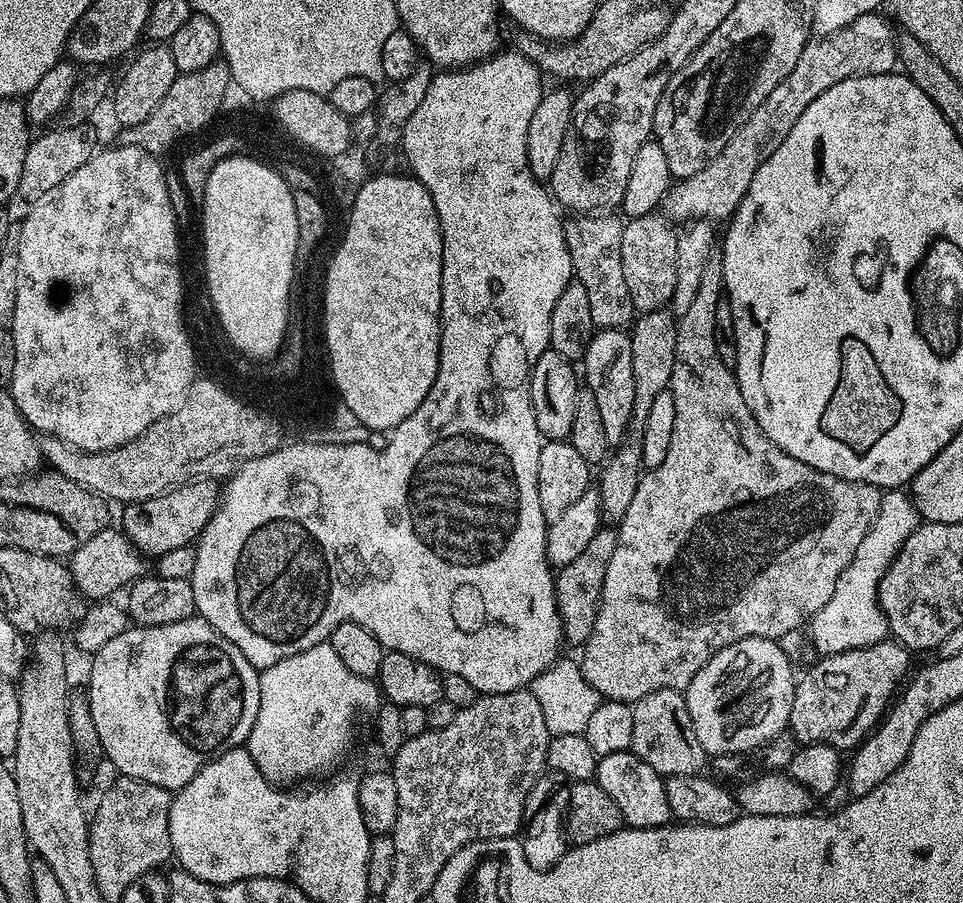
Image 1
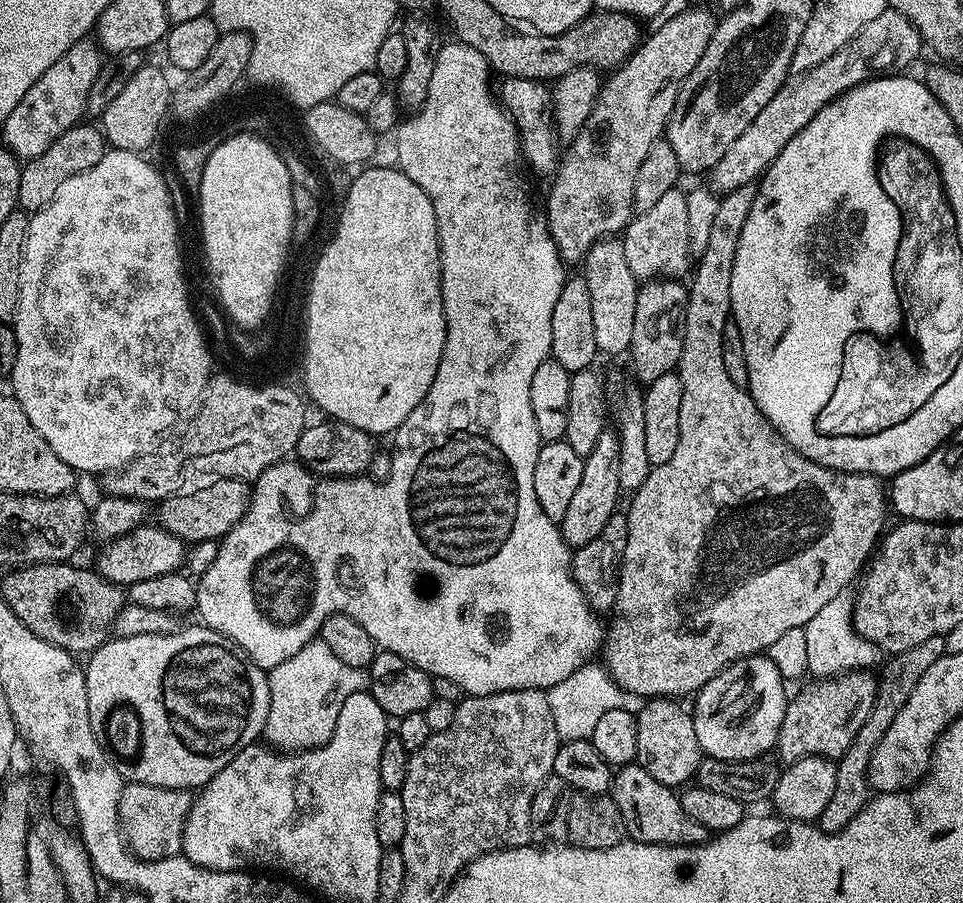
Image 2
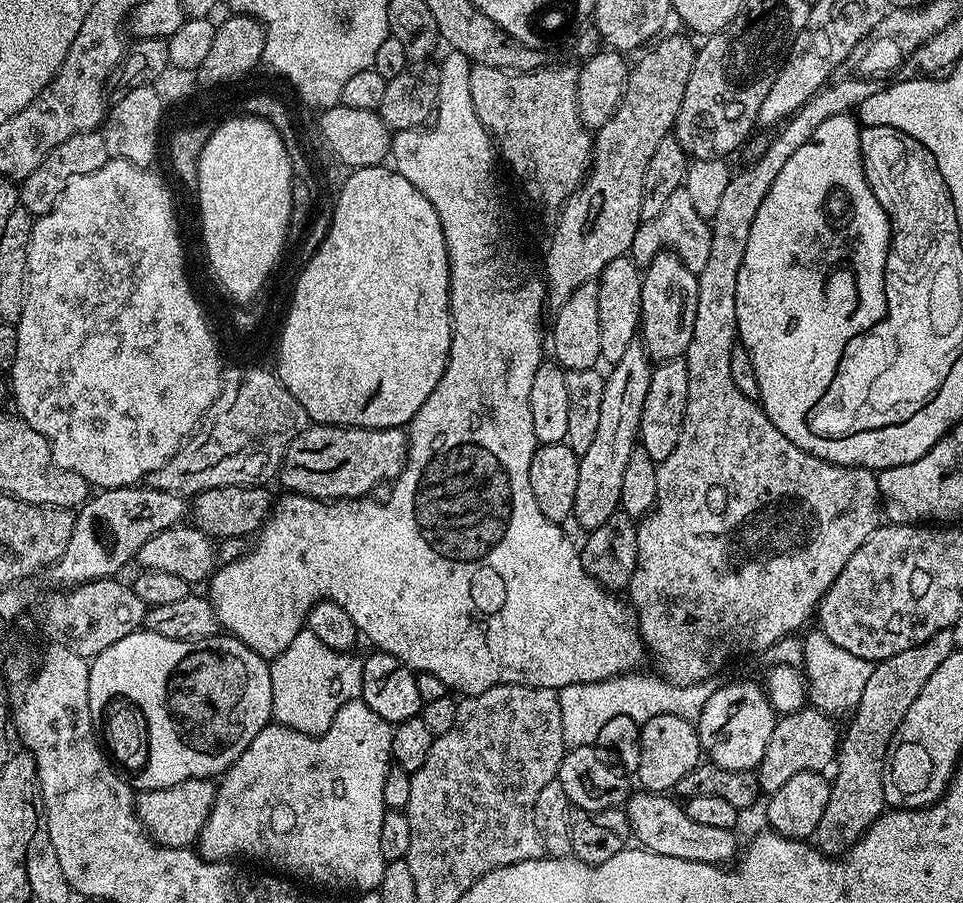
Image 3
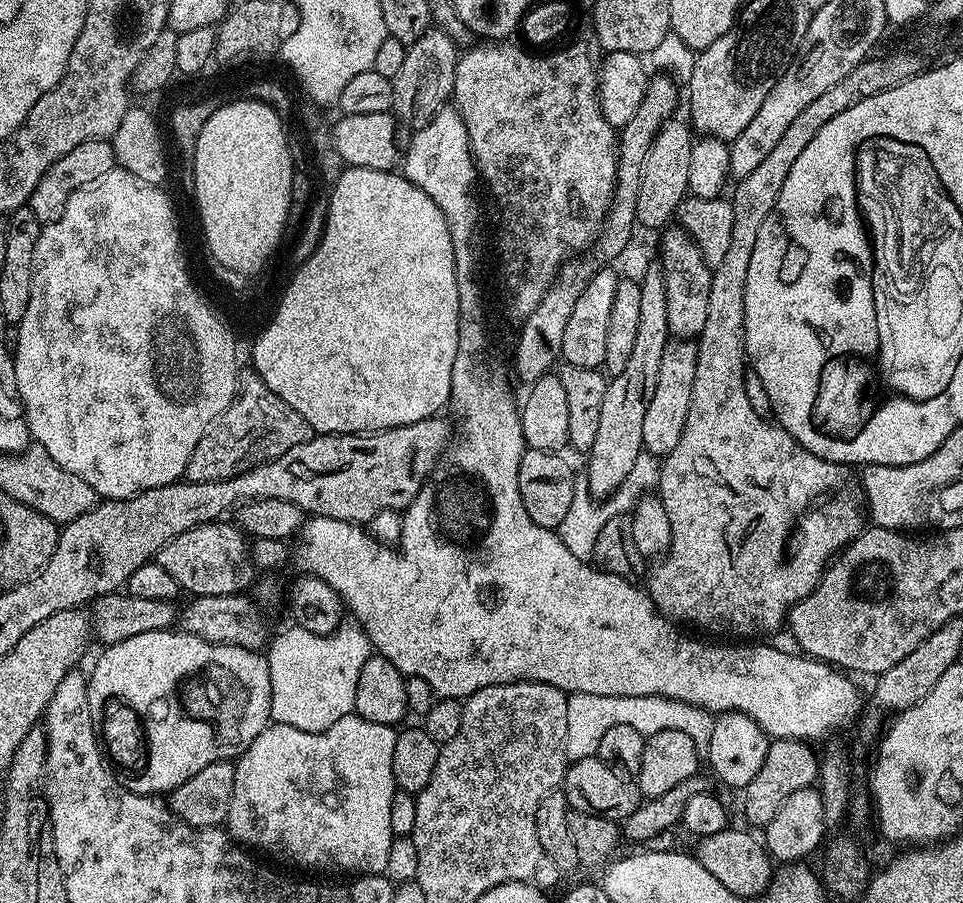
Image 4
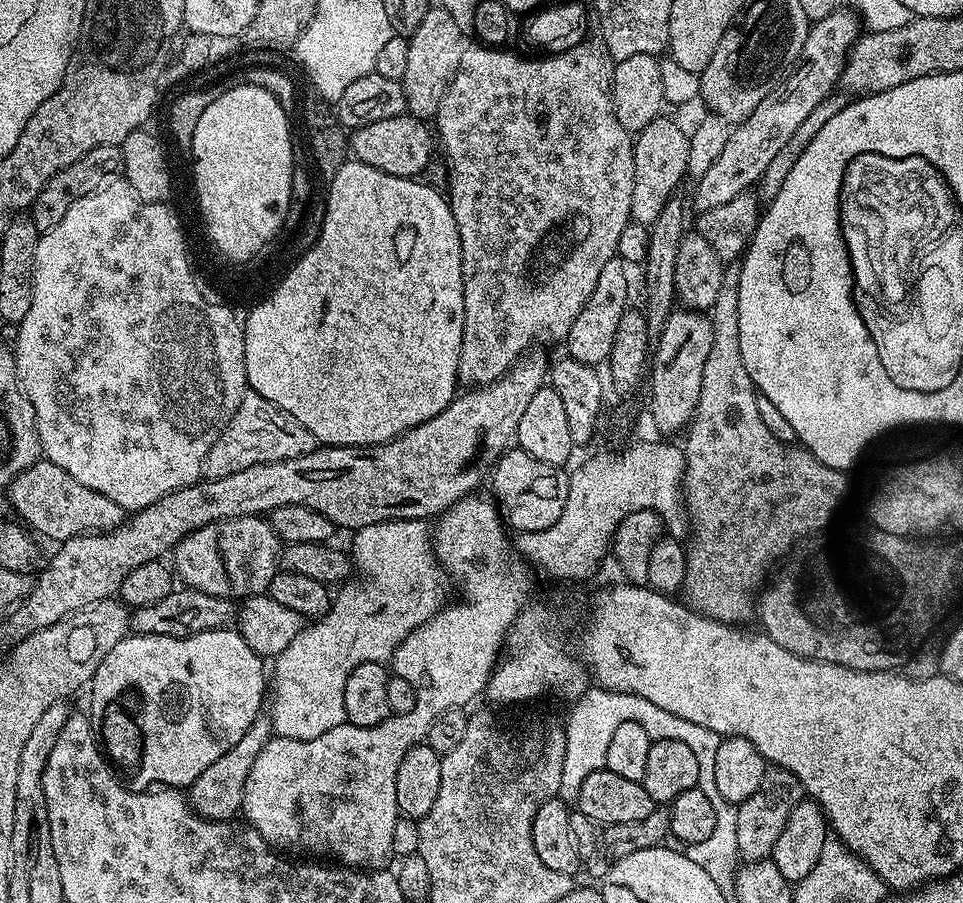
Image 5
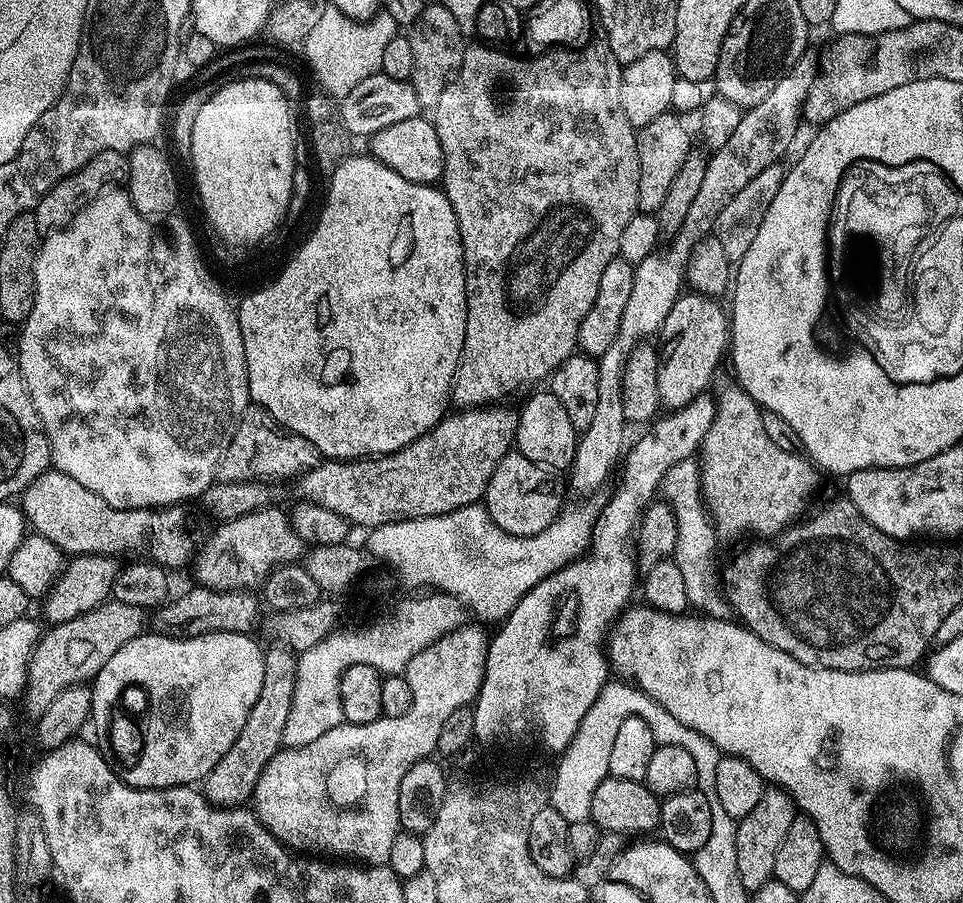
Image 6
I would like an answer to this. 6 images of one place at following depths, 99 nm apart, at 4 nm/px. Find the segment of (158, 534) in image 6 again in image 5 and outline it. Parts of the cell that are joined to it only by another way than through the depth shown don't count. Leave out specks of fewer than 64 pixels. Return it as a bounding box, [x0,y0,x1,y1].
[6,458,126,542]

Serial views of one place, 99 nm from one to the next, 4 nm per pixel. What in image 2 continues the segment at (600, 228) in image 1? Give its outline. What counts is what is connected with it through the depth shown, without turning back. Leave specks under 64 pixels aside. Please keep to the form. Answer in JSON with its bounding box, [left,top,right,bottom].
[582,238,638,356]

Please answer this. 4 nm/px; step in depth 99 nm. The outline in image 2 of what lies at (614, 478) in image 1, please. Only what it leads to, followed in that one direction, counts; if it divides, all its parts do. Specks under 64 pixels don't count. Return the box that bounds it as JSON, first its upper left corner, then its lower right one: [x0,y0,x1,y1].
[630,278,688,386]

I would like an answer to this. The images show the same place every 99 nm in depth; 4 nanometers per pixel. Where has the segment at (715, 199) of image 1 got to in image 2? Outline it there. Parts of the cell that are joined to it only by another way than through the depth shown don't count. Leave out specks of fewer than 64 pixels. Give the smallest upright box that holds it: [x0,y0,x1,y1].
[710,7,922,194]

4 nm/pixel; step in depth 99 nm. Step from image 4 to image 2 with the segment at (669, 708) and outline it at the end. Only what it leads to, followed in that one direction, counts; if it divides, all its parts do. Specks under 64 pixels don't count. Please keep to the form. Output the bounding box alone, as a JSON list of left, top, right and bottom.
[546,662,642,741]

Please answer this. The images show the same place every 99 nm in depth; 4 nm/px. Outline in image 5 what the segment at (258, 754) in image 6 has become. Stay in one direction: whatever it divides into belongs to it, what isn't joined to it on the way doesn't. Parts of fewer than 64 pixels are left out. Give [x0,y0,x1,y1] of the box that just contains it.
[186,715,273,820]

